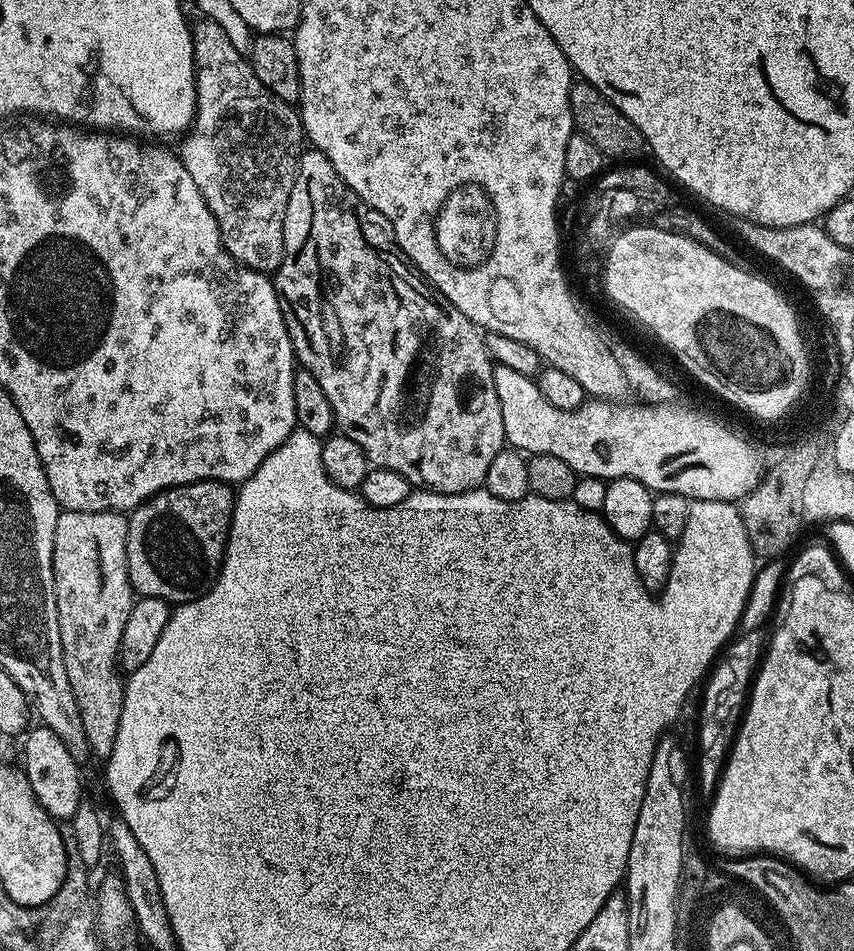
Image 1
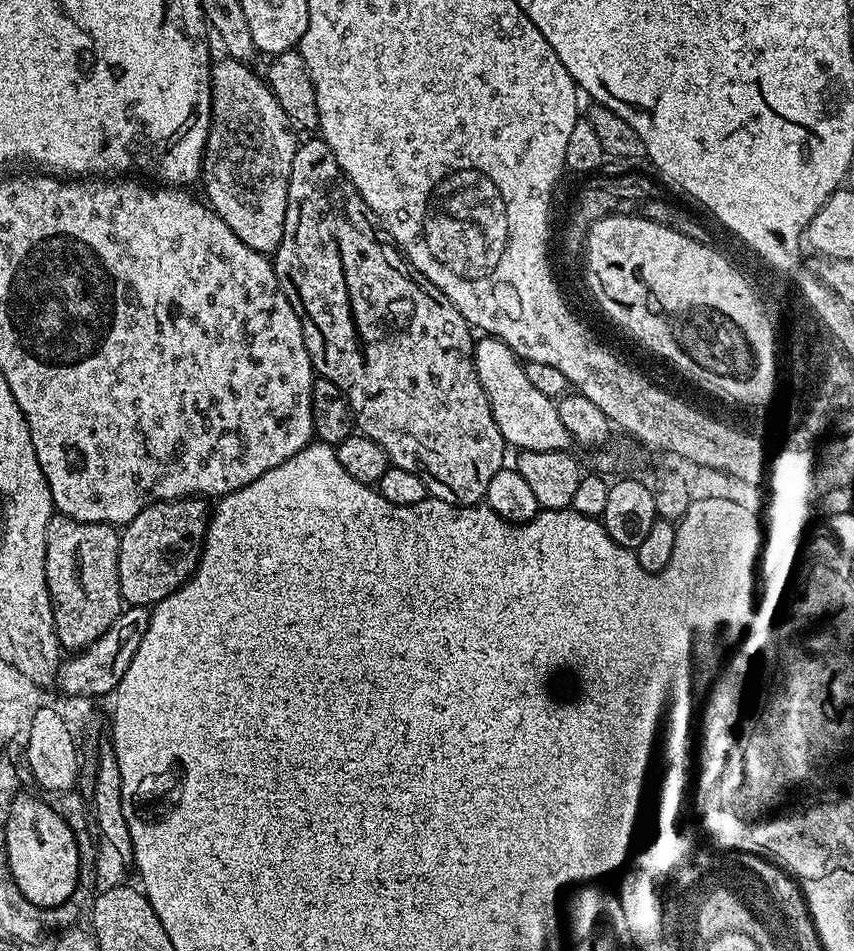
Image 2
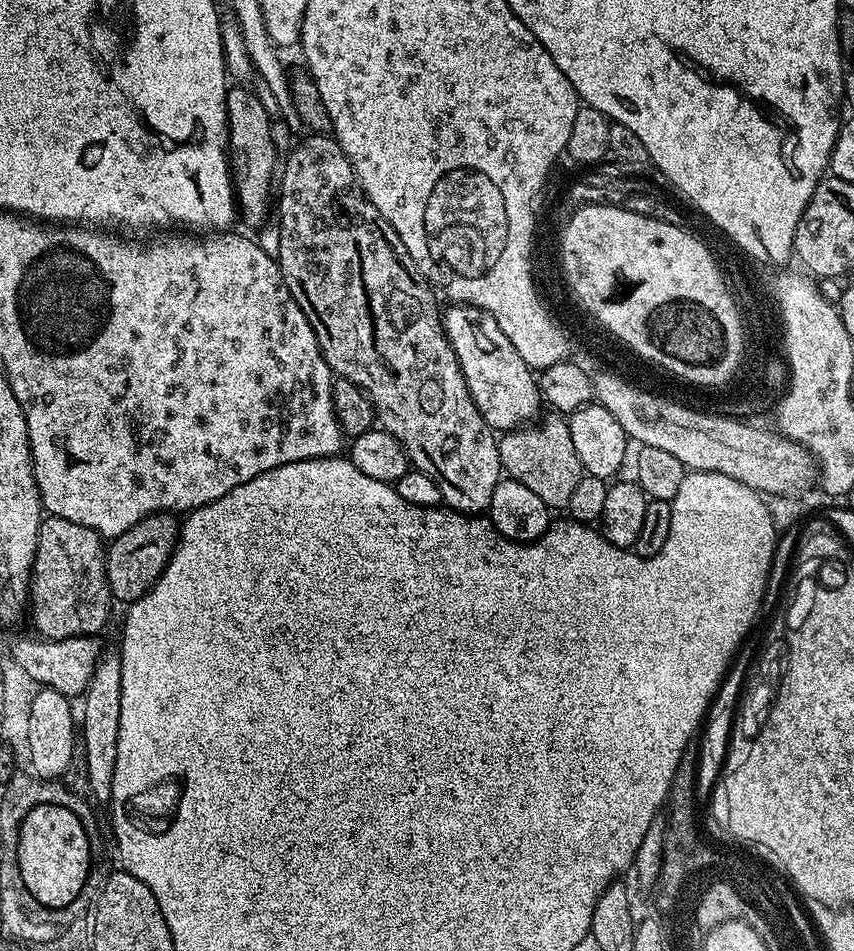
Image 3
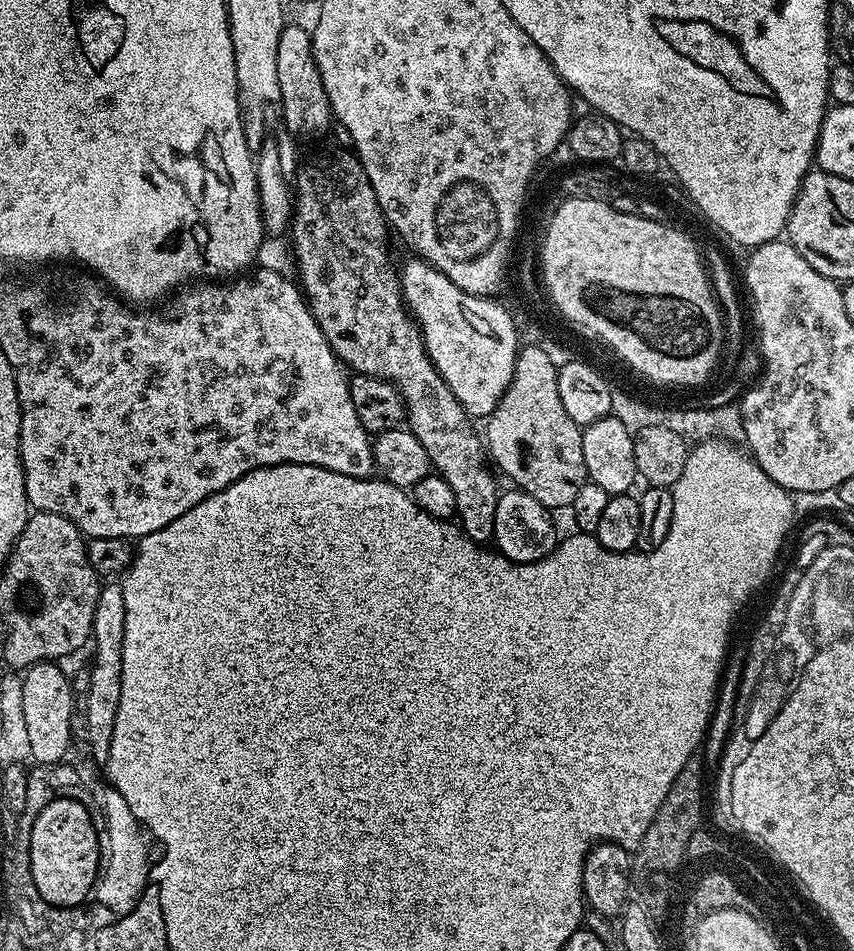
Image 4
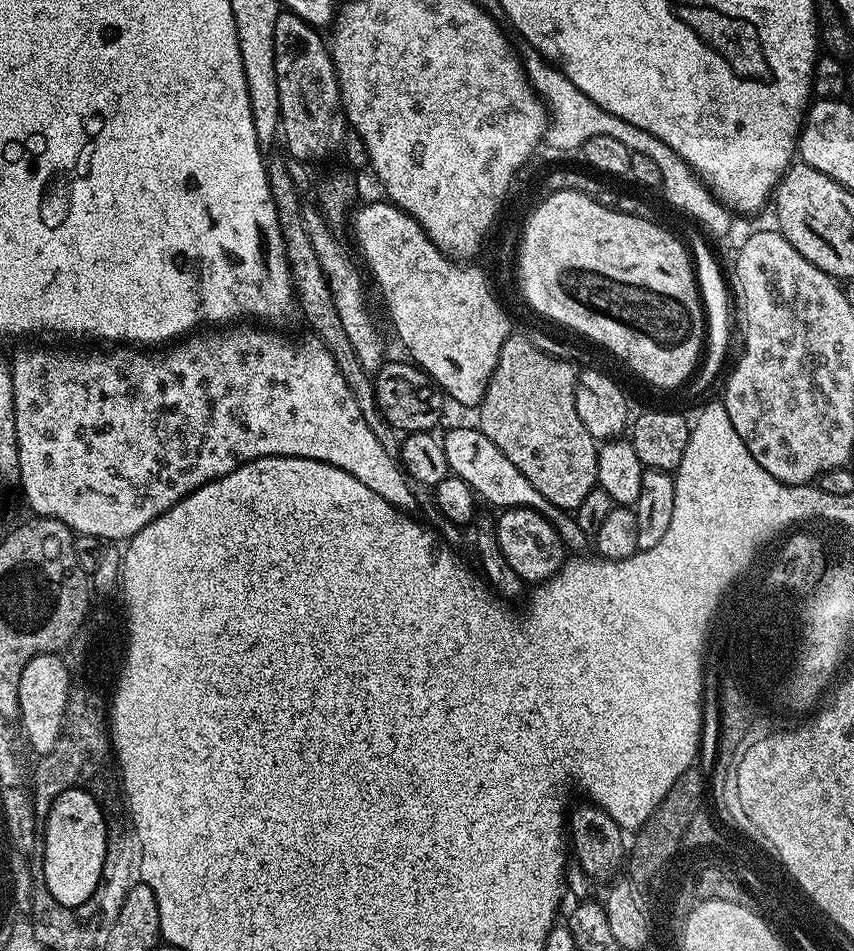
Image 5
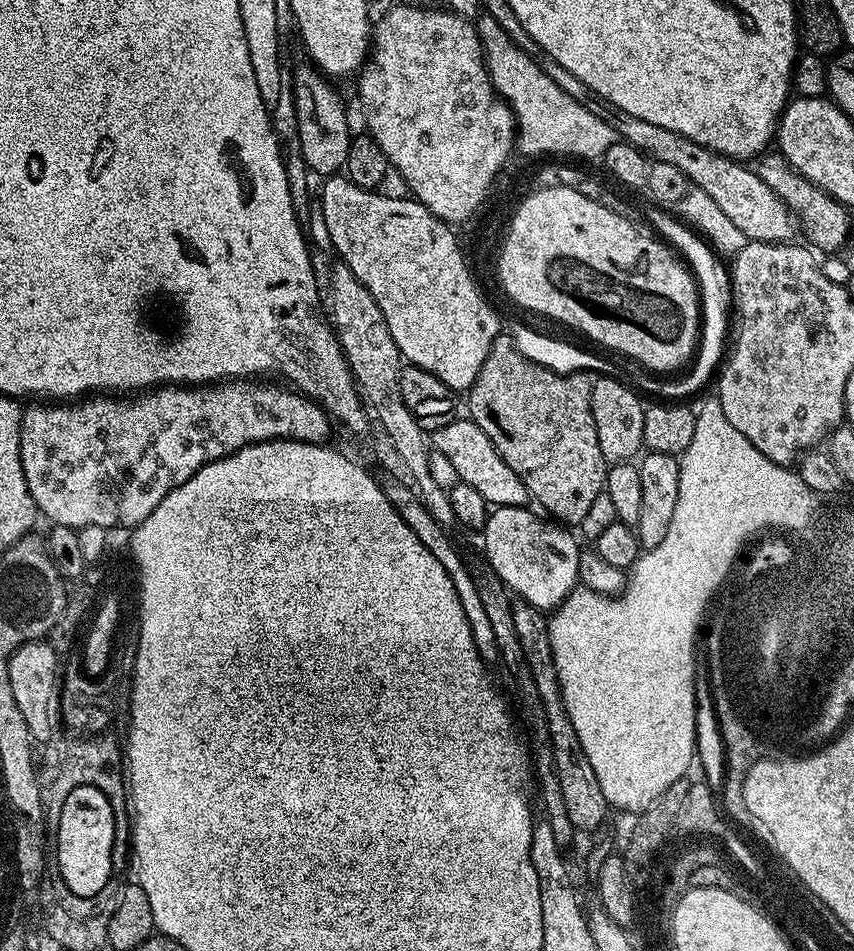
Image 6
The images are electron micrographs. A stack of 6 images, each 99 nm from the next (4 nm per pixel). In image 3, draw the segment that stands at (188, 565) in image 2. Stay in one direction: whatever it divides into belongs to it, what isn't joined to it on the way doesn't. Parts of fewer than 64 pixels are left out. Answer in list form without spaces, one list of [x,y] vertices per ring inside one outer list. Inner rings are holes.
[[[157,512],[115,537],[107,545],[104,554],[108,589],[112,592],[113,601],[131,602],[147,594],[168,565],[179,535],[180,524],[177,517],[166,512]]]

